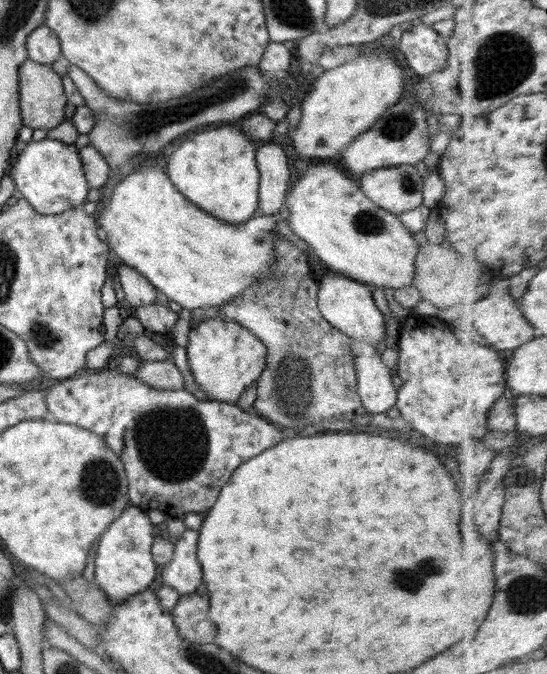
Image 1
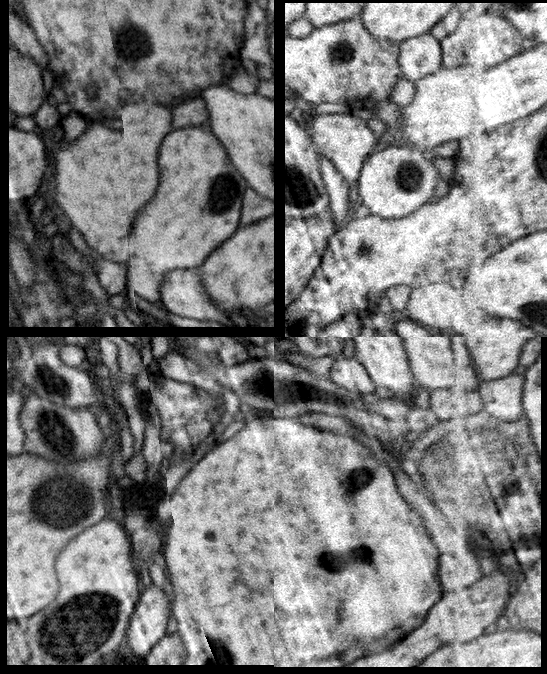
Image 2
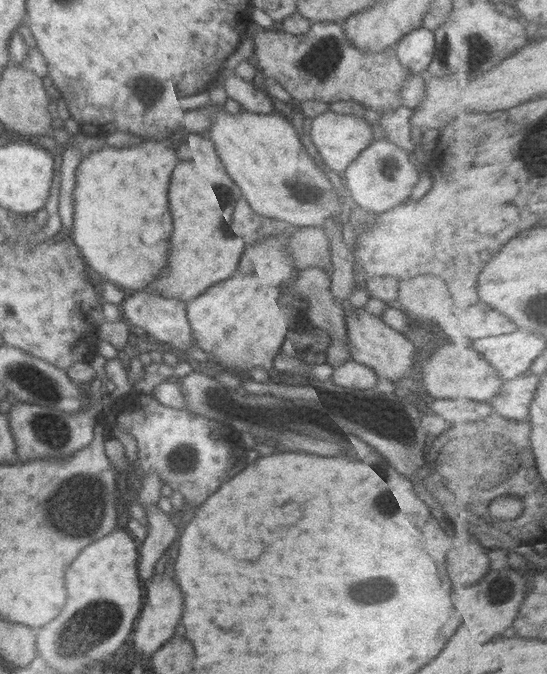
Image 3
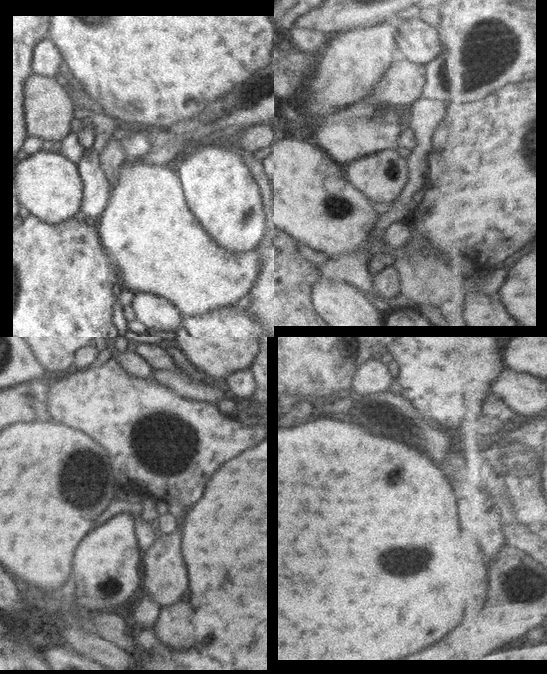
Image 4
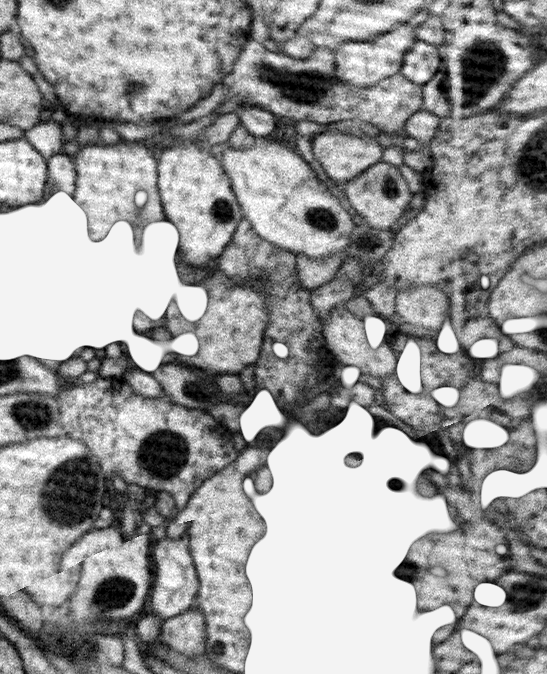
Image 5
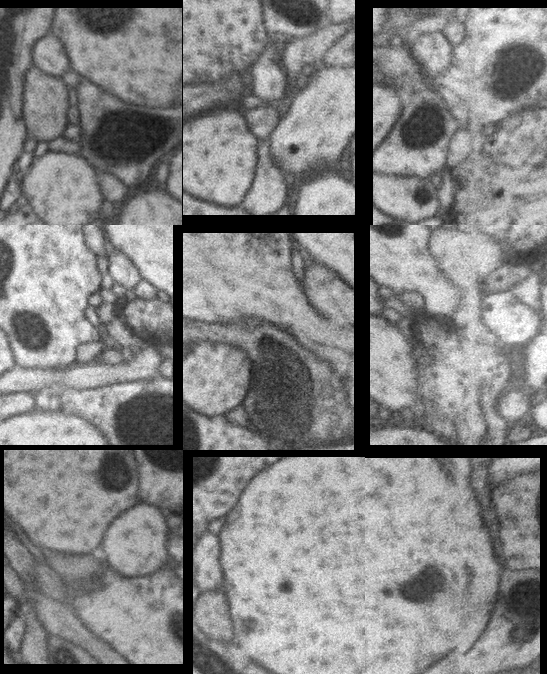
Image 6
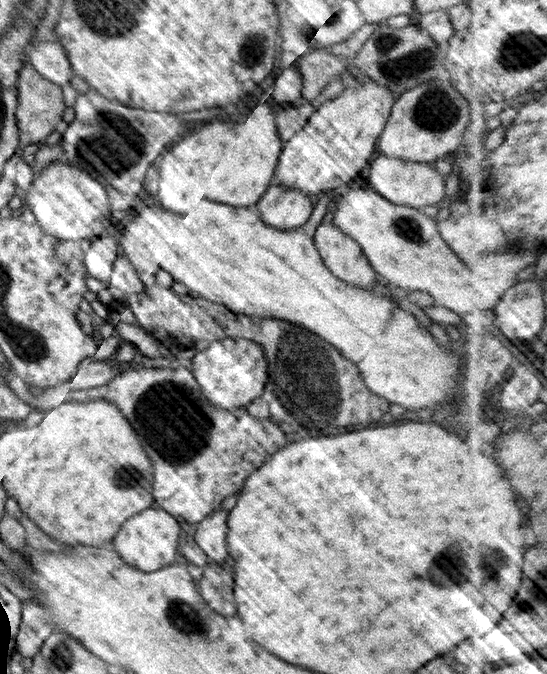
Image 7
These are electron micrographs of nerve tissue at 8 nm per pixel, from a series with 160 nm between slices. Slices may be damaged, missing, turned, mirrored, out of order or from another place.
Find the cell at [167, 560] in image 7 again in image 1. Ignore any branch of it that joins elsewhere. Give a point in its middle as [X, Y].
[124, 566]

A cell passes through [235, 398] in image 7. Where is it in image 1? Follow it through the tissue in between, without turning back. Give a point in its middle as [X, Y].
[224, 358]

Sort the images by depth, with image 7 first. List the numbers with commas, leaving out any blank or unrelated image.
7, 6, 1, 4, 5, 3, 2

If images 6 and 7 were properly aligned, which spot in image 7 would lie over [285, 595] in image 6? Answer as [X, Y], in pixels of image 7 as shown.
[283, 578]

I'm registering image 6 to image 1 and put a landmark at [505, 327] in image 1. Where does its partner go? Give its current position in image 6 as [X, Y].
[509, 322]

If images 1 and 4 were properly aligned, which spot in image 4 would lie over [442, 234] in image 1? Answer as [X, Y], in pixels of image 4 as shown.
[430, 222]

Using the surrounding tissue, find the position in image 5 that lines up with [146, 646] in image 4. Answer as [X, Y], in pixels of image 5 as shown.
[164, 645]

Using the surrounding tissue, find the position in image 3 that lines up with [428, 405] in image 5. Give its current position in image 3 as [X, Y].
[432, 387]

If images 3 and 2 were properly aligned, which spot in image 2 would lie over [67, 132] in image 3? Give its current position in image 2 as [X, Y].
[71, 119]

